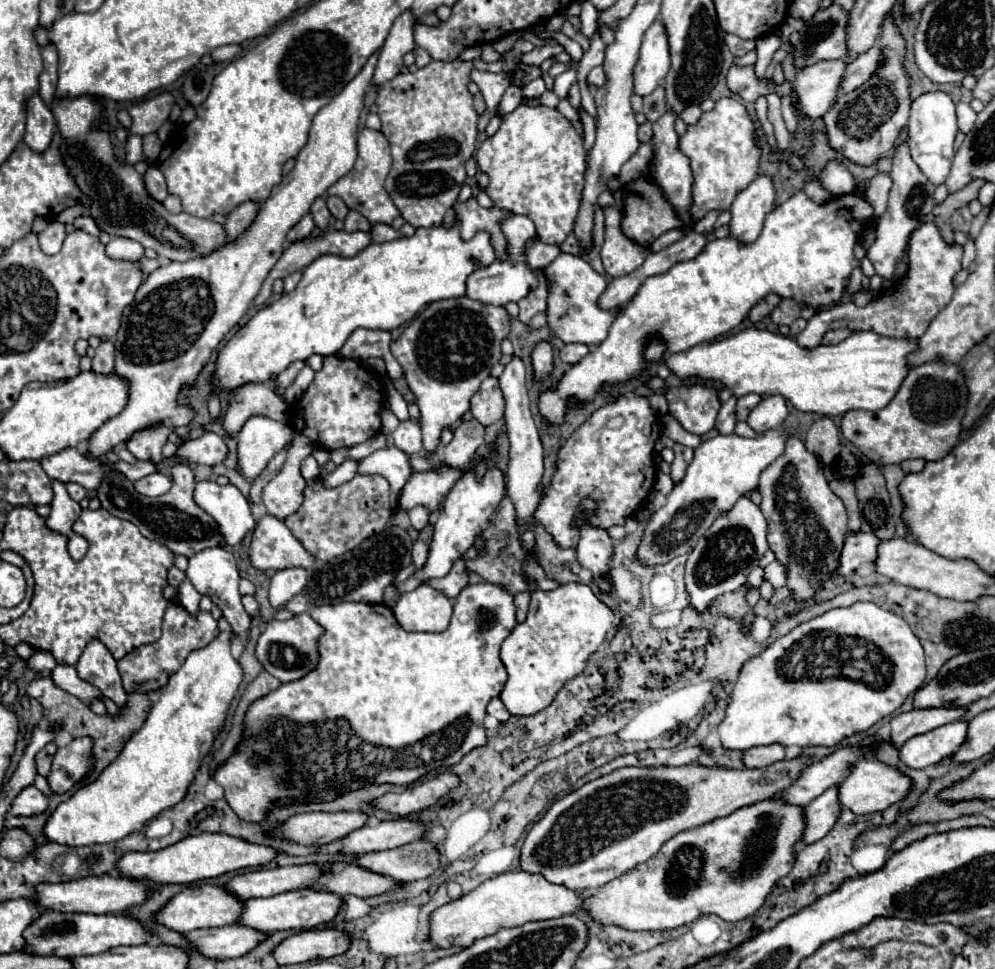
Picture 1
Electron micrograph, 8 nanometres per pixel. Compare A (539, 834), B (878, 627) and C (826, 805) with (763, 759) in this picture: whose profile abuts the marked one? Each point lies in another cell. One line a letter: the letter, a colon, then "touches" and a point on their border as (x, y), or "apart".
A: touches (765, 766)
B: touches (766, 744)
C: apart

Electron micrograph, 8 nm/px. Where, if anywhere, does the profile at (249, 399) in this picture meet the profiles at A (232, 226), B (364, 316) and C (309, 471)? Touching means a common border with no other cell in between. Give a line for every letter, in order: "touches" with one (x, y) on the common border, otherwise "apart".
A: apart
B: touches (246, 384)
C: apart

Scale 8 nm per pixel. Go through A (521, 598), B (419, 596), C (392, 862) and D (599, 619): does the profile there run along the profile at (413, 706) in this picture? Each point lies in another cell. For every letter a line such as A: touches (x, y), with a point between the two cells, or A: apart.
A: touches (515, 609)
B: touches (421, 631)
C: apart
D: touches (502, 661)

